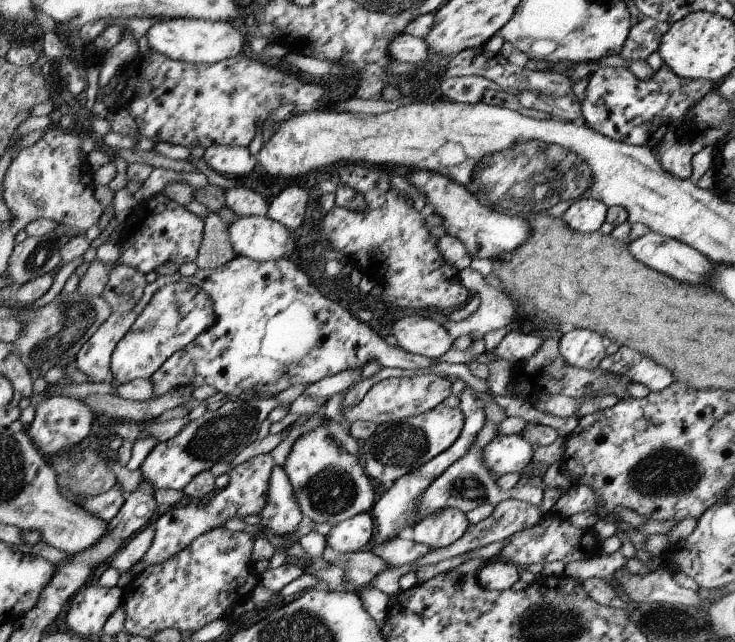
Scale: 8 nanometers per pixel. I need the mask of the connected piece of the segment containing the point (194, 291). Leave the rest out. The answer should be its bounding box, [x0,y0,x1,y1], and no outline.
[111,282,213,384]

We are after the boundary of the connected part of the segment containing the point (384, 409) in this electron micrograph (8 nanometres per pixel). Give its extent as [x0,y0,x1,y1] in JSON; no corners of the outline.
[341,374,451,426]

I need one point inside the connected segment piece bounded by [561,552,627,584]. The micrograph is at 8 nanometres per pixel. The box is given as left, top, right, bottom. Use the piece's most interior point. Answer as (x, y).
(602, 566)

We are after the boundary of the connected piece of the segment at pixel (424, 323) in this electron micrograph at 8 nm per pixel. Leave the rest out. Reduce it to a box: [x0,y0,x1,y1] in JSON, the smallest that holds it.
[389,316,453,360]

